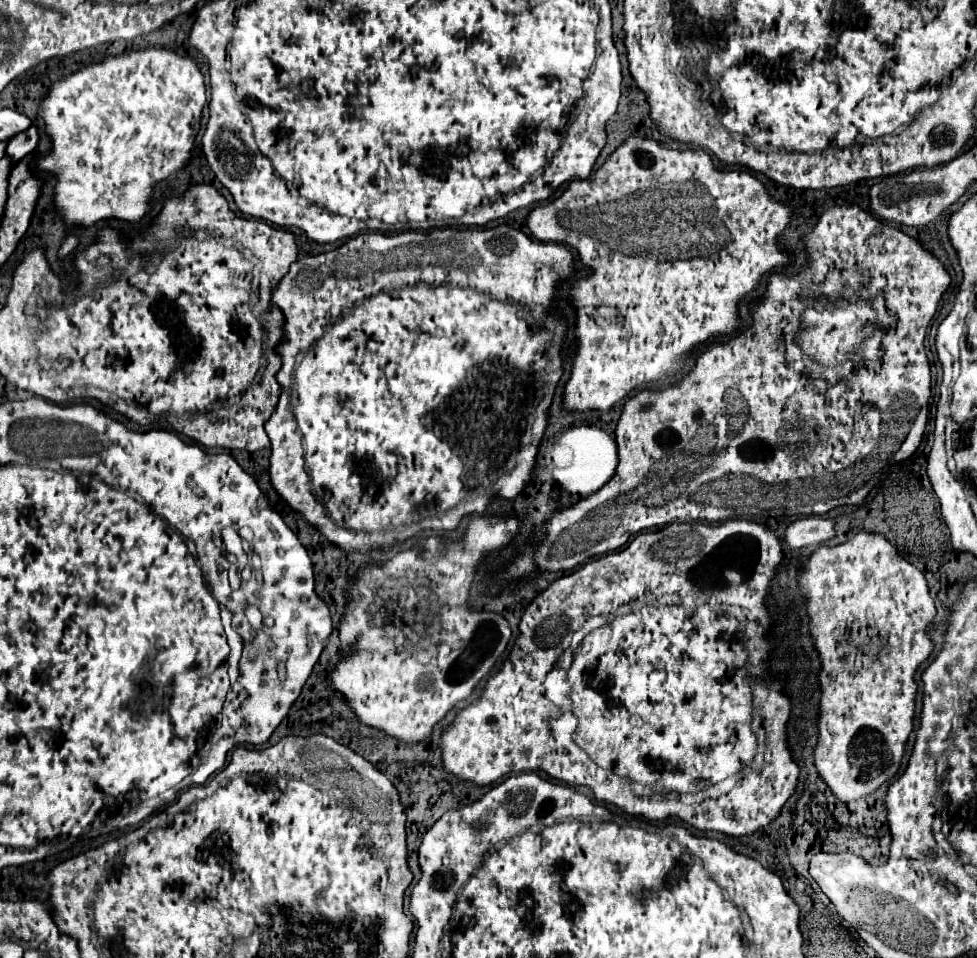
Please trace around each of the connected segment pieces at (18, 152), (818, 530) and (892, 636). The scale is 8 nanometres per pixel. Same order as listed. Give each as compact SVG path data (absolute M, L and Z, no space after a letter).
M30 126L28 130L16 134L10 140L10 144L6 148L6 156L10 156L14 162L18 162L24 156L28 156L30 152L34 152L34 148L38 146L38 142L40 142L40 130L36 126Z
M808 516L792 522L784 532L784 542L790 548L802 548L802 546L818 546L834 536L834 522L824 520L818 516Z
M860 530L838 546L820 546L804 562L802 572L798 572L798 584L806 598L810 636L822 661L818 674L822 686L814 764L832 794L840 802L850 804L874 794L900 770L914 724L918 690L914 676L934 650L928 628L936 616L936 606L928 592L926 576L900 556L884 534L870 530Z

